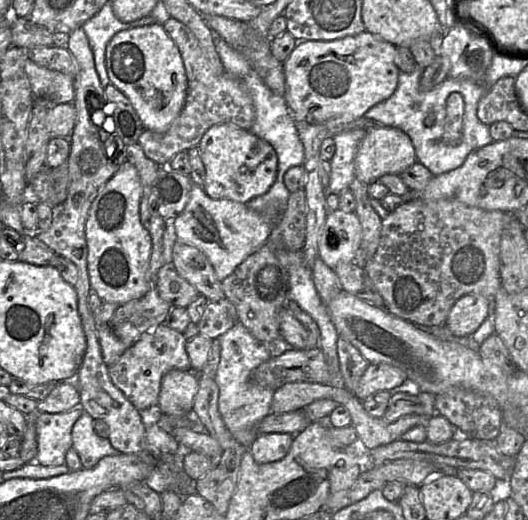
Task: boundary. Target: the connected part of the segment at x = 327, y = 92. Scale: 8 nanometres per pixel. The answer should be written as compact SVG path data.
M363 31L331 41L298 41L289 57L283 62L285 74L285 102L294 119L304 149L311 149L313 140L334 137L321 124L340 116L360 119L374 105L388 99L396 90L400 70L394 62L396 47L377 36Z

